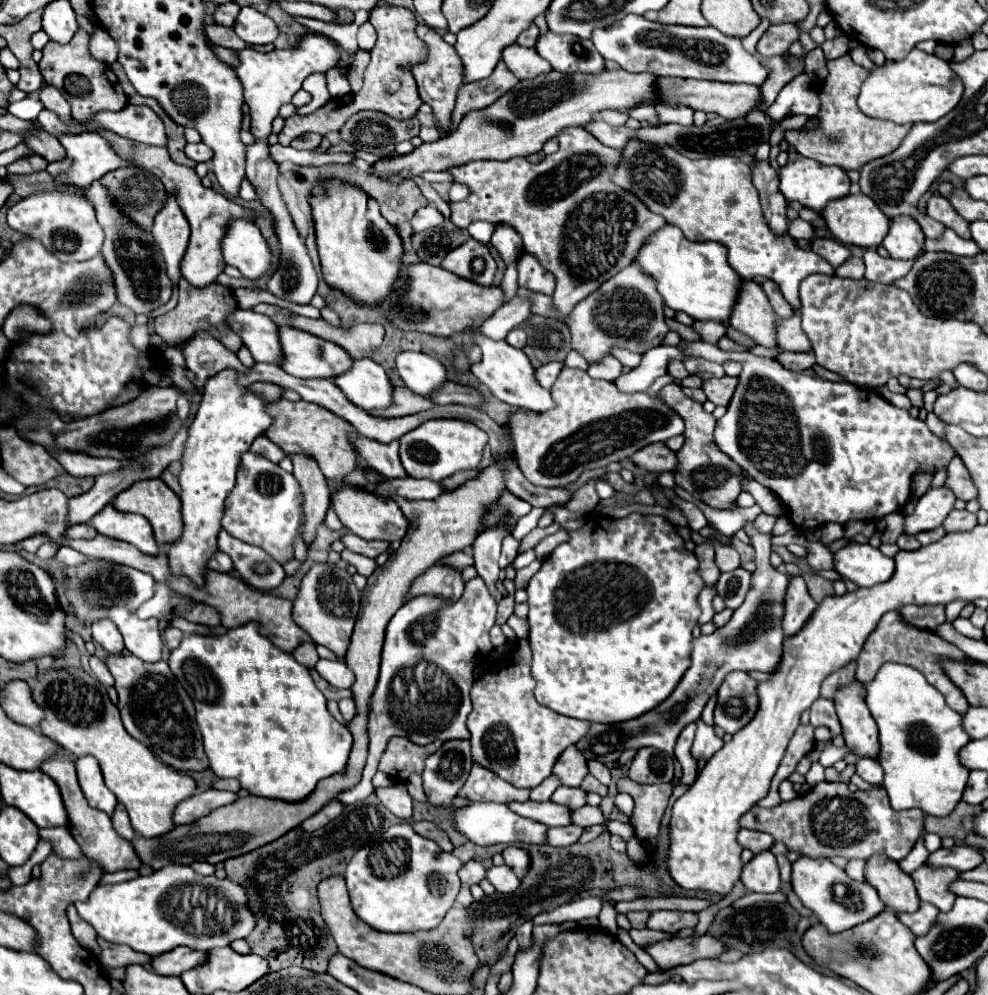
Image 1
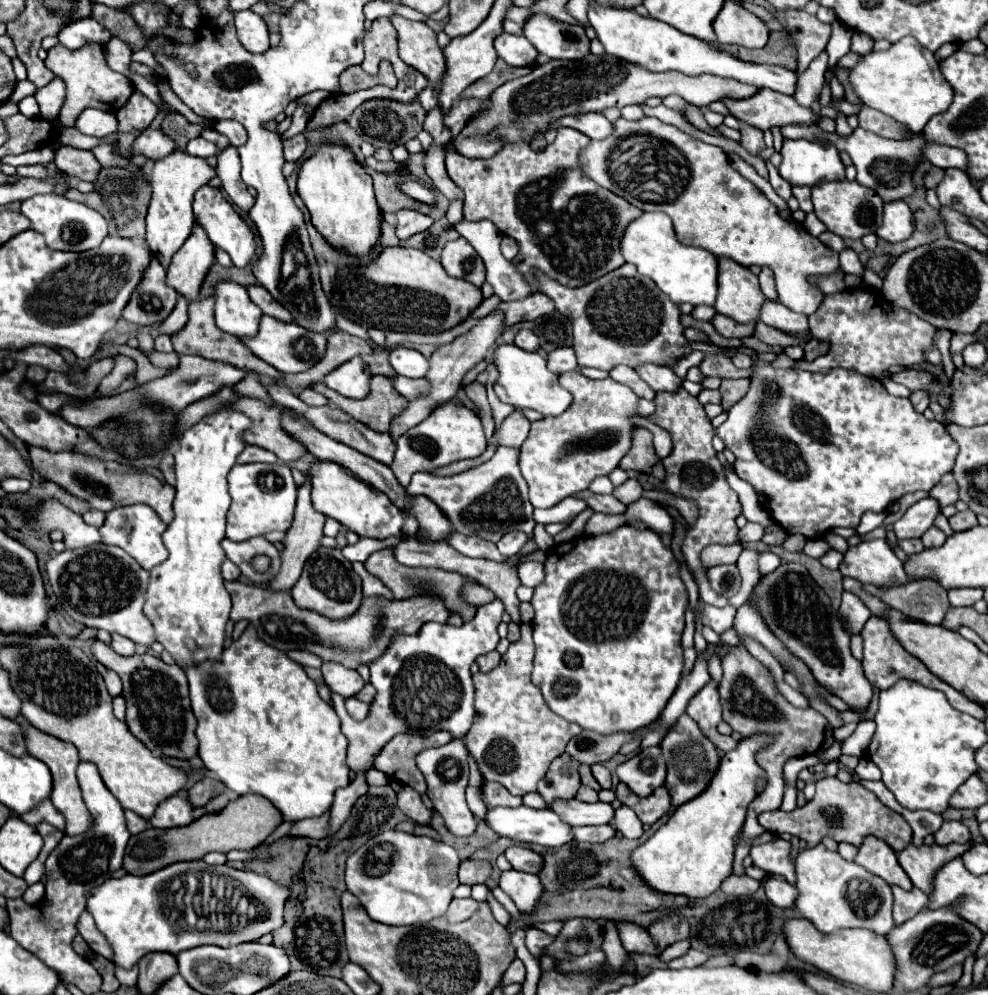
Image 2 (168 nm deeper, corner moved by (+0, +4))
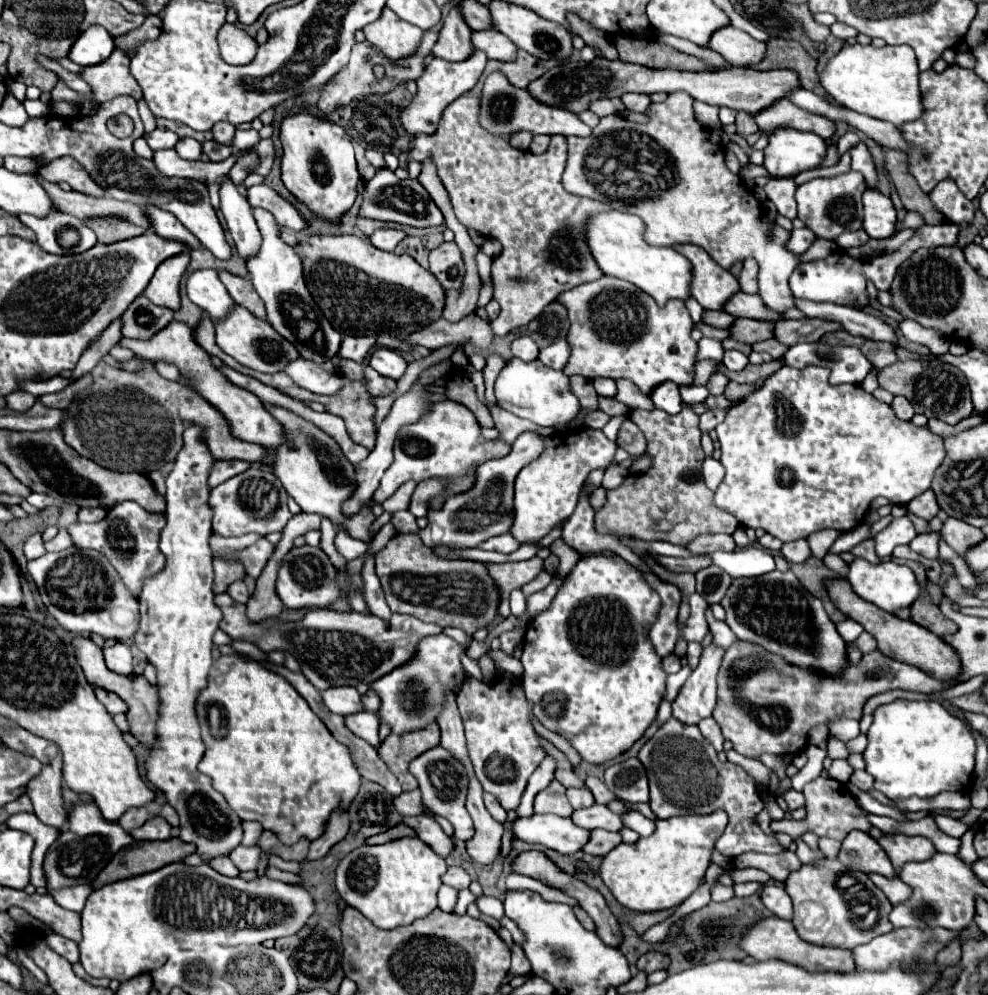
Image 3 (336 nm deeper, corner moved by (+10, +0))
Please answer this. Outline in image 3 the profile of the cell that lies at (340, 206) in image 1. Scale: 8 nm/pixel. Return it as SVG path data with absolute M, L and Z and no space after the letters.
M308 112L286 116L280 122L282 142L282 182L314 214L336 220L348 212L358 196L358 168L354 146L346 130L330 120Z

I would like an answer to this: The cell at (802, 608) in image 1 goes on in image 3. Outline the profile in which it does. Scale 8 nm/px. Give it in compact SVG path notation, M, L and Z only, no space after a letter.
M774 570L758 578L734 578L720 604L726 610L724 622L740 640L760 644L794 666L834 674L842 670L848 660L846 642L828 618L822 602L806 592L790 570Z

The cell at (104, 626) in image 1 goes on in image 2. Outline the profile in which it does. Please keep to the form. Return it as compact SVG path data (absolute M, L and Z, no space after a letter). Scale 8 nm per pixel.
M112 634L110 646L112 646L118 654L122 654L122 656L132 656L132 654L134 654L134 642L130 642L128 638L124 638L124 636L120 636L120 634Z

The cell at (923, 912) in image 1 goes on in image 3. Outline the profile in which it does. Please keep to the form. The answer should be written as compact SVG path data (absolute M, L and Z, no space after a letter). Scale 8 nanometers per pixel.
M868 874L868 878L888 896L892 904L900 904L910 898L910 886L904 884L900 878L886 878L880 874Z

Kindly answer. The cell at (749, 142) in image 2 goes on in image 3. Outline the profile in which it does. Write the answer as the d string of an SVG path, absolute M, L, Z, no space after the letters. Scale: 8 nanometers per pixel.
M738 112L736 114L736 128L738 128L738 134L742 138L746 138L746 136L750 136L750 134L754 134L758 130L754 116L750 116L746 112Z

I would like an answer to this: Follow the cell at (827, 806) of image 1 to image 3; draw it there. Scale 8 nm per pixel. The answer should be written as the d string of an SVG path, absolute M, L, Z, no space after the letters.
M820 776L818 780L808 782L802 792L806 796L806 814L808 814L806 820L802 820L802 822L796 822L796 820L772 822L770 828L774 832L786 832L786 834L790 834L796 840L804 832L810 830L816 836L828 836L828 838L834 838L834 840L844 840L850 830L862 830L862 832L868 832L870 830L870 822L866 820L866 812L858 806L858 802L848 792L848 788L844 784L840 784L838 780L822 778Z

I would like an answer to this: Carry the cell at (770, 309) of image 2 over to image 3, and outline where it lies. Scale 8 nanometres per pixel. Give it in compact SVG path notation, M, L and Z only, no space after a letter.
M736 292L730 302L724 304L724 308L728 314L736 316L736 318L754 318L754 320L772 320L778 322L780 314L766 308L766 304L762 302L762 298L758 294L744 294L744 292Z

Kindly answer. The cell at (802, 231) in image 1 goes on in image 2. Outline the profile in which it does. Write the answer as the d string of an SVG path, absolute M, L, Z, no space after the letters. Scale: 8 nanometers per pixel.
M851 248L844 249L839 253L840 268L845 273L854 274L863 278L864 265L861 263L857 253Z

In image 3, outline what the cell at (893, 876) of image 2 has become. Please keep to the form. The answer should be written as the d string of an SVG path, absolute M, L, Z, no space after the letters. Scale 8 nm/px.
M860 830L850 832L842 840L842 848L838 852L838 860L854 870L862 870L866 874L878 872L882 876L896 876L886 852L876 844L876 840Z

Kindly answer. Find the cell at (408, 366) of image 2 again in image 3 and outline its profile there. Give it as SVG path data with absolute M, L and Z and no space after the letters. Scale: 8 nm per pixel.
M378 348L378 350L374 350L374 352L370 354L368 366L374 368L374 370L376 370L378 374L382 374L382 376L388 376L388 378L398 380L398 378L404 374L408 362L406 362L406 360L400 356L400 352L396 352L396 350Z

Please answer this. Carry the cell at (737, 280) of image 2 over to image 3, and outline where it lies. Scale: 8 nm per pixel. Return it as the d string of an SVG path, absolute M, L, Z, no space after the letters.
M676 244L674 250L690 260L690 296L696 298L706 310L722 310L724 302L740 290L738 280L728 270L722 270L702 248L692 244Z

